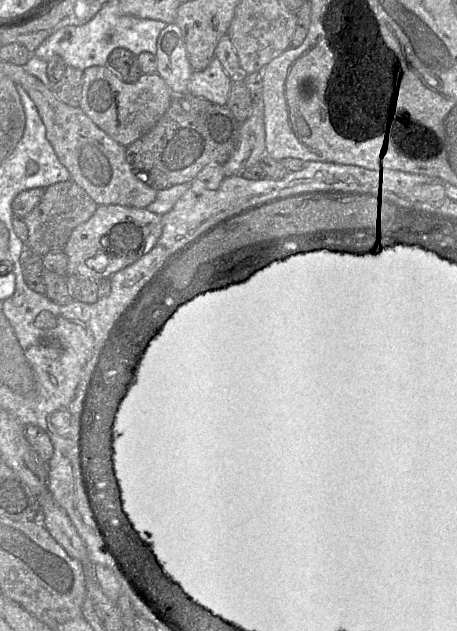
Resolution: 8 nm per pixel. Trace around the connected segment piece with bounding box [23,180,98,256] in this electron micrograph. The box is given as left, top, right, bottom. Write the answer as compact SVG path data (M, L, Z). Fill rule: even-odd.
M72 180L54 183L44 189L38 205L24 218L28 228L25 247L32 254L43 256L53 251L63 251L72 231L87 221L95 212L98 204Z

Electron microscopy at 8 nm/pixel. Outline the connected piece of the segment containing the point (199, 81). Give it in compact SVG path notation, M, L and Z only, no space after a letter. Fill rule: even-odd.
M214 57L204 70L192 72L187 90L196 97L225 105L229 98L231 81L219 59Z

